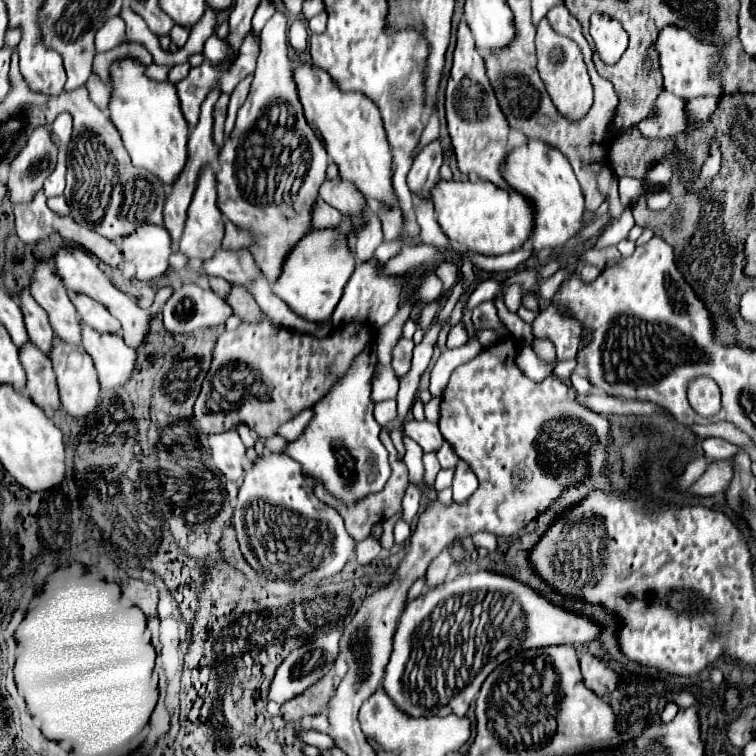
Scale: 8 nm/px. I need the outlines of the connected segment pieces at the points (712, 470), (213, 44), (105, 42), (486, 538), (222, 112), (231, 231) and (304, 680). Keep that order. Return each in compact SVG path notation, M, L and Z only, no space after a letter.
M716 460L710 464L706 474L690 488L698 496L712 496L724 492L734 476L734 460Z
M212 34L206 44L204 44L204 56L214 64L214 66L220 66L220 64L226 64L226 62L236 62L238 58L238 52L232 50L230 44L226 44L224 40L220 40L216 34Z
M112 18L96 34L96 50L104 52L104 50L110 50L110 48L116 48L124 40L126 40L126 24L124 24L124 20L122 18Z
M476 532L476 534L472 536L472 540L474 540L474 546L482 546L482 548L486 548L488 552L492 552L492 550L496 548L496 536L494 536L494 534Z
M220 94L218 102L214 104L214 144L222 148L224 144L224 120L226 120L226 106L228 106L228 94Z
M226 220L226 236L224 236L224 246L228 250L236 250L236 248L246 248L248 244L252 244L252 234L240 230L234 222Z
M334 630L334 632L326 634L326 636L316 638L310 644L300 646L296 652L290 652L286 662L280 664L280 668L276 670L276 676L272 680L272 688L270 688L268 698L278 702L278 704L284 704L286 700L292 700L294 696L298 696L304 690L308 690L312 684L316 684L320 678L324 678L332 670L332 666L336 662L336 656L340 652L340 648L338 648L340 634L342 634L342 630Z

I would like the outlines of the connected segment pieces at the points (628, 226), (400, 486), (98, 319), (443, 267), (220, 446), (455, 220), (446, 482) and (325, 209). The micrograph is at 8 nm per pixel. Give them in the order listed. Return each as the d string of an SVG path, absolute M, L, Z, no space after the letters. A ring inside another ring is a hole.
M626 208L620 218L612 220L612 222L604 228L604 232L600 234L600 238L598 238L598 242L596 242L596 248L604 248L604 246L618 244L620 240L624 240L624 238L628 236L628 232L632 230L632 226L634 226L634 218L632 218L630 208Z
M382 430L382 442L386 444L386 448L390 452L390 464L392 464L392 476L390 476L390 480L388 480L388 484L384 486L382 492L376 492L370 498L360 500L360 504L352 504L352 508L340 508L340 504L336 504L336 500L328 500L328 496L324 496L324 488L316 488L314 490L320 500L324 500L326 504L332 504L342 514L342 518L346 522L346 530L348 530L348 534L352 534L352 538L356 542L362 542L370 534L370 530L372 530L374 524L380 524L380 522L392 518L394 514L402 512L402 498L404 498L406 488L408 488L408 470L406 470L406 464L402 464L402 460L398 458L396 448L392 444L392 438L390 438L390 432L388 430Z
M84 294L74 296L72 302L74 302L80 318L84 320L84 324L88 324L90 328L94 328L96 332L102 332L102 334L120 334L120 322L102 304L98 304L96 300L92 300Z
M446 260L436 268L436 276L444 282L444 290L450 290L458 280L458 266L454 260Z
M236 428L220 432L220 434L212 434L206 440L206 446L210 446L214 464L221 474L224 474L228 480L240 480L242 478L242 474L244 474L242 460L246 456L246 446L240 440Z
M438 180L430 192L438 212L438 224L452 244L460 244L484 256L512 252L522 246L532 232L532 206L516 190L502 190L492 182L458 182Z
M454 468L451 469L441 469L435 479L435 490L436 493L438 494L438 492L440 492L441 490L448 488L452 485L452 480L453 480L453 476L454 476Z
M320 197L313 205L312 229L335 228L345 219L346 217L324 202Z

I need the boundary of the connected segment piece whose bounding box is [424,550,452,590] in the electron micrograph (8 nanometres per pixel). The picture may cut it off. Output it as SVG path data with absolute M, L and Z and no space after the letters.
M444 550L428 568L426 572L426 590L434 588L434 586L440 586L446 582L446 576L448 576L448 570L450 570L450 564L452 564L452 556L450 556L450 550Z

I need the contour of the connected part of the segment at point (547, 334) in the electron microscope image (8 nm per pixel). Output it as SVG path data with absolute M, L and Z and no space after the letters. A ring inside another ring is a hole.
M552 304L534 318L532 332L536 338L546 338L554 344L558 360L572 360L580 348L580 324L562 316Z

